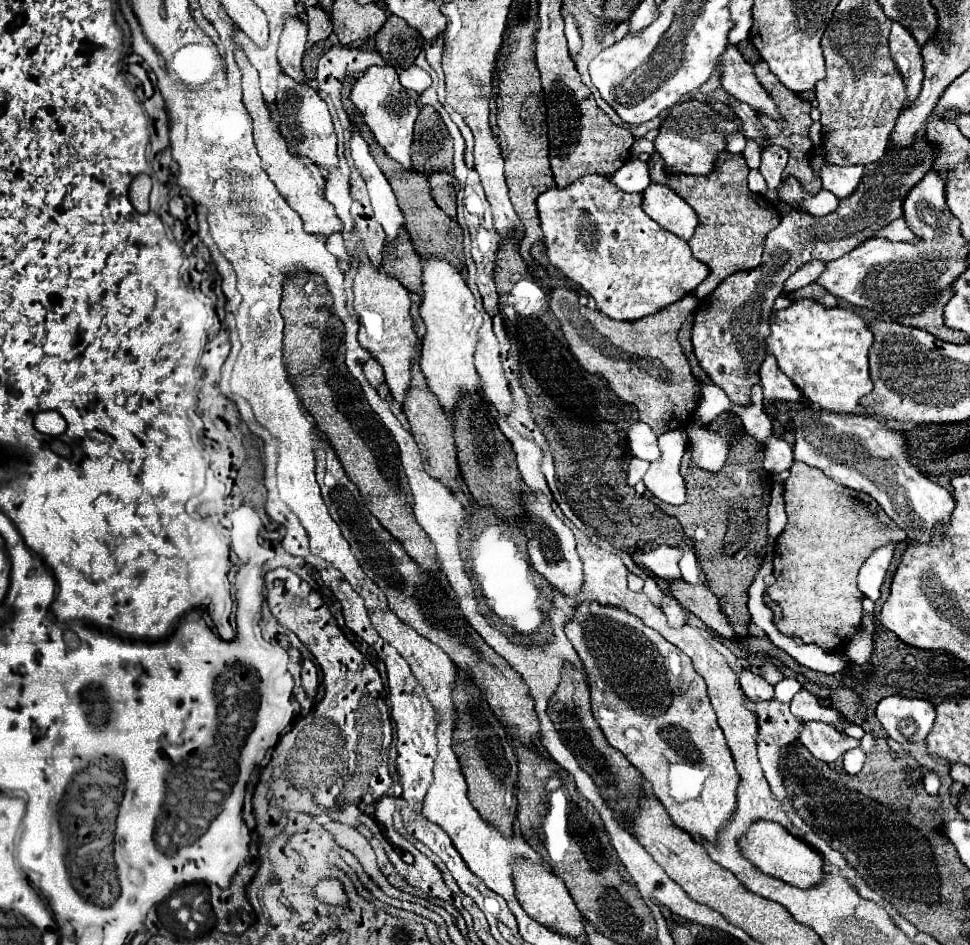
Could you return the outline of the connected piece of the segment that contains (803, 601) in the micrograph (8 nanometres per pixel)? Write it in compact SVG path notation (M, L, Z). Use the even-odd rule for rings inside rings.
M805 462L791 466L791 476L785 482L785 510L787 524L777 538L777 550L773 558L773 574L777 582L769 586L769 596L781 606L783 618L777 622L781 634L799 636L807 644L817 644L825 652L849 644L859 632L863 592L857 588L857 572L863 562L881 546L889 542L903 542L907 534L885 514L885 510L863 492L855 492L843 484L833 482L819 468L811 468Z

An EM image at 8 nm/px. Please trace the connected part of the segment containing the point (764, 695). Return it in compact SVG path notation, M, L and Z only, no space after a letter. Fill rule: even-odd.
M743 670L741 672L741 690L745 692L745 696L753 702L759 702L759 700L771 700L773 698L773 686L759 674L751 672L751 670Z

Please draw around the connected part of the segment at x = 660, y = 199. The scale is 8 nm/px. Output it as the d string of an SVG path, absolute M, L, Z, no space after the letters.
M649 184L643 192L643 210L661 228L683 240L689 240L697 228L697 214L693 208L665 184Z

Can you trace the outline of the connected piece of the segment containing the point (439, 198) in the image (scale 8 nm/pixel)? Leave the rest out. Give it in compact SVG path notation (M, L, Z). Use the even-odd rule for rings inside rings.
M435 172L429 174L429 184L433 188L433 198L437 202L437 206L447 212L451 218L455 218L455 194L459 190L459 182L453 174L447 172Z

